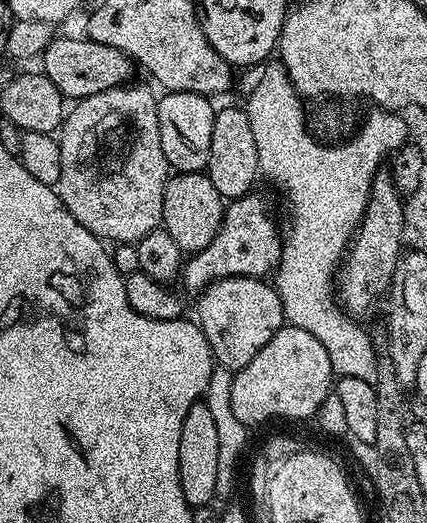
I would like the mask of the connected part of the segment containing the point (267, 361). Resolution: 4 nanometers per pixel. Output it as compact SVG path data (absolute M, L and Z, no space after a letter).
M285 324L270 336L262 352L246 364L246 368L235 371L230 388L230 408L242 424L255 428L259 422L271 418L315 419L322 400L334 390L334 371L326 348L318 336L310 336L306 328Z

